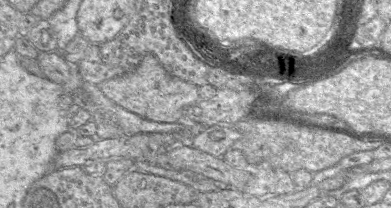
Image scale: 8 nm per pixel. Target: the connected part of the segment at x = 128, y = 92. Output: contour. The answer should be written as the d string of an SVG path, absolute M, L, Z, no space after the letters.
M146 54L131 72L98 84L101 92L122 108L147 120L174 123L183 120L187 107L200 100L198 86L171 76L152 54Z

